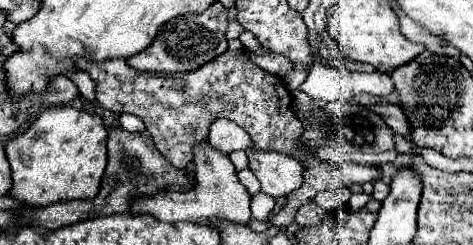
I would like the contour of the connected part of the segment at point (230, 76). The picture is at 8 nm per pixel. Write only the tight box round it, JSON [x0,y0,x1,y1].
[75,49,315,169]

